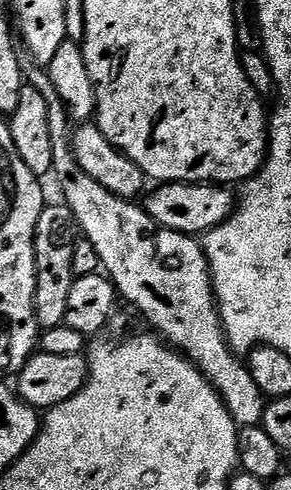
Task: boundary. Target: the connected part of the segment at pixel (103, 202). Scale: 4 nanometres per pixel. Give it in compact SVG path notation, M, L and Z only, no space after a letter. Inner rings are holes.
M18 49L18 60L26 83L37 88L49 108L52 173L59 182L64 196L62 199L77 216L84 237L96 248L100 265L114 283L116 291L122 299L124 297L137 306L172 347L190 358L207 379L215 383L215 389L223 397L236 426L258 427L267 411L268 399L263 397L261 388L257 388L257 380L253 380L248 363L241 362L228 344L215 300L211 268L202 243L192 235L159 226L142 205L117 197L93 180L77 164L72 148L74 127L51 75L35 62L26 49Z

